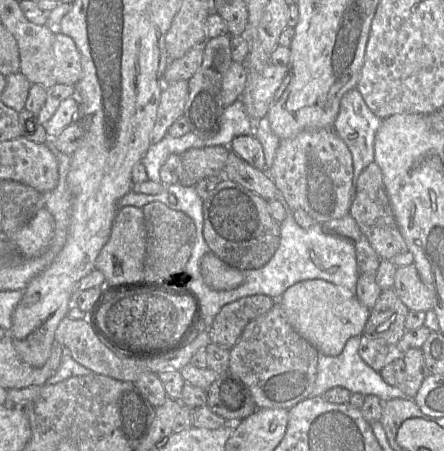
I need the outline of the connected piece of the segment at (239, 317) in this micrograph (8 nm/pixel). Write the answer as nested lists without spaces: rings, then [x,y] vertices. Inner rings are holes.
[[[257,294],[224,305],[208,329],[210,341],[230,350],[238,342],[245,326],[267,313],[273,307],[274,300],[270,296]]]

